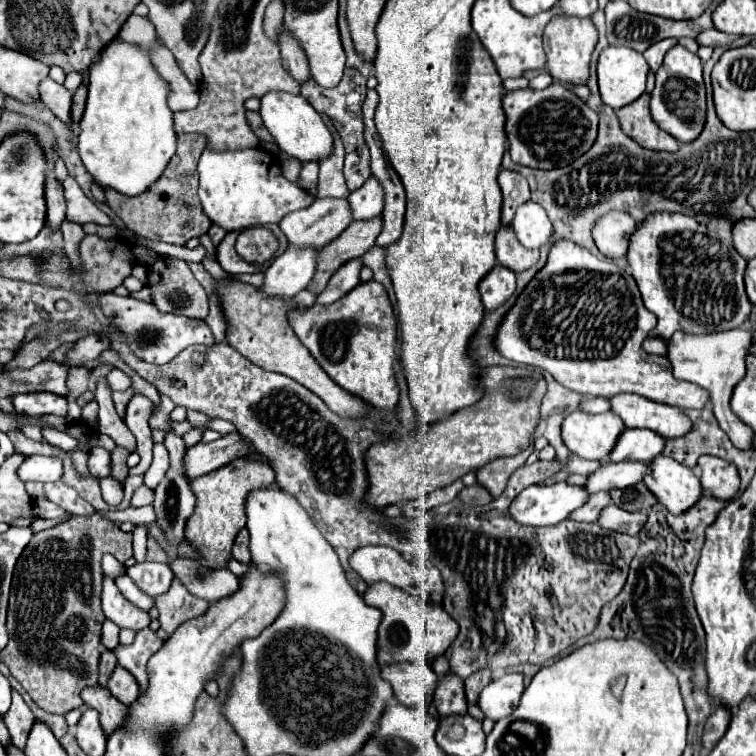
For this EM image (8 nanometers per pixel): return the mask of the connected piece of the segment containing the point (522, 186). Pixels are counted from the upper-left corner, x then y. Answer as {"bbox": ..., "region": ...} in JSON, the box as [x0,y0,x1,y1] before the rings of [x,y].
{"bbox":[498,171,530,227],"region":[[[500,171],[498,183],[502,189],[502,197],[504,197],[500,221],[504,227],[510,227],[516,209],[530,199],[528,181],[524,181],[524,177],[520,177],[516,171]]]}

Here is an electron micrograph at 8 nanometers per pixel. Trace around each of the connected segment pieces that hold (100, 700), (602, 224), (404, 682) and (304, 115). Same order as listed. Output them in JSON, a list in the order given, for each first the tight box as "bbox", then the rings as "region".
[{"bbox":[82,687,128,737],"region":[[[104,687],[84,689],[82,697],[84,697],[84,705],[88,705],[100,713],[100,725],[102,725],[106,737],[110,737],[122,725],[126,725],[128,707],[120,705],[120,701],[116,701],[108,693],[108,689],[104,689]]]},{"bbox":[594,211,638,259],"region":[[[612,211],[606,213],[602,217],[602,221],[598,221],[594,225],[594,241],[598,245],[598,249],[610,257],[610,259],[620,259],[626,255],[628,251],[628,237],[630,233],[634,233],[634,229],[638,227],[638,223],[624,211]]]},{"bbox":[382,663,438,707],"region":[[[426,663],[386,665],[382,677],[392,685],[396,701],[404,707],[424,707],[438,683],[436,673]]]},{"bbox":[260,93,334,163],"region":[[[268,93],[264,95],[264,99],[260,99],[260,103],[262,103],[260,107],[262,121],[266,129],[272,133],[280,151],[298,159],[300,163],[308,163],[308,161],[320,163],[324,157],[332,155],[334,139],[332,139],[330,129],[324,125],[320,113],[316,113],[316,109],[302,95]]]}]

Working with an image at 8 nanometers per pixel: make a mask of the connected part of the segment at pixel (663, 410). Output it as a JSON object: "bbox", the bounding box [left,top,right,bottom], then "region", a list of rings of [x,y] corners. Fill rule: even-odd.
{"bbox":[610,393,694,439],"region":[[[622,393],[610,397],[610,403],[612,403],[612,411],[622,417],[624,425],[646,427],[660,433],[666,439],[684,437],[694,427],[682,409],[656,403],[634,393]]]}

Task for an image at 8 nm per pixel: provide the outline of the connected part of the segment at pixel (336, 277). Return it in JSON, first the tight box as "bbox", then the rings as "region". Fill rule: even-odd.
{"bbox":[316,259,362,305],"region":[[[352,259],[352,261],[344,263],[344,267],[340,267],[332,275],[332,279],[330,279],[328,287],[324,289],[324,293],[320,293],[316,297],[316,303],[330,305],[330,303],[338,301],[340,297],[344,297],[348,291],[352,291],[360,283],[360,269],[362,269],[360,259]]]}

